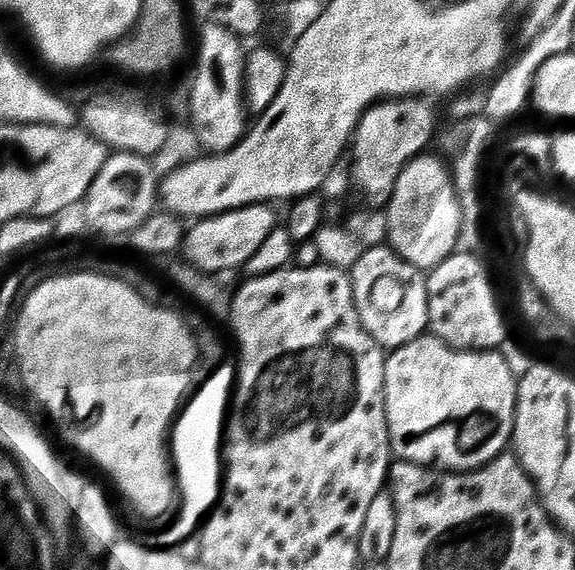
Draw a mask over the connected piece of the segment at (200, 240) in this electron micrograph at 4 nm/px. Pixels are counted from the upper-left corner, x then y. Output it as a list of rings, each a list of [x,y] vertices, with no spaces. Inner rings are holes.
[[[252,204],[246,208],[236,208],[230,212],[220,212],[217,216],[198,219],[194,228],[185,233],[183,245],[184,259],[199,270],[222,274],[232,268],[244,269],[245,264],[267,242],[267,238],[279,227],[279,220],[269,204]]]

